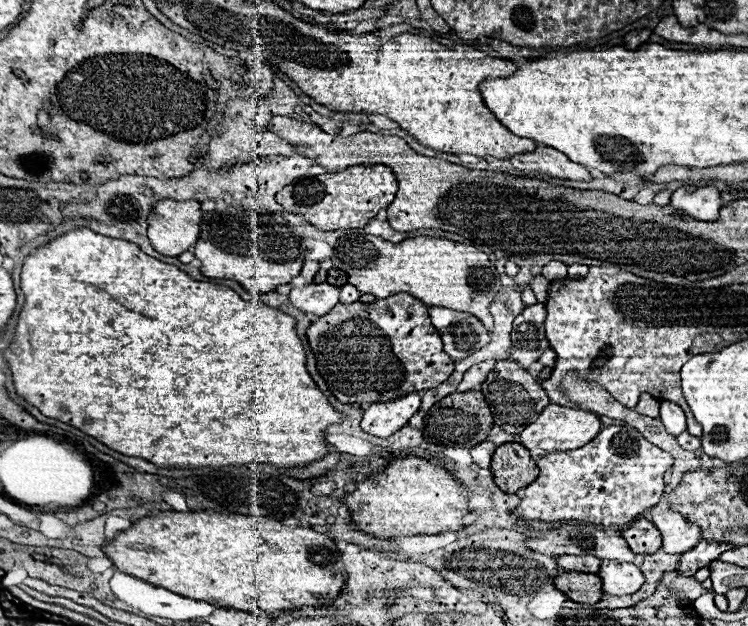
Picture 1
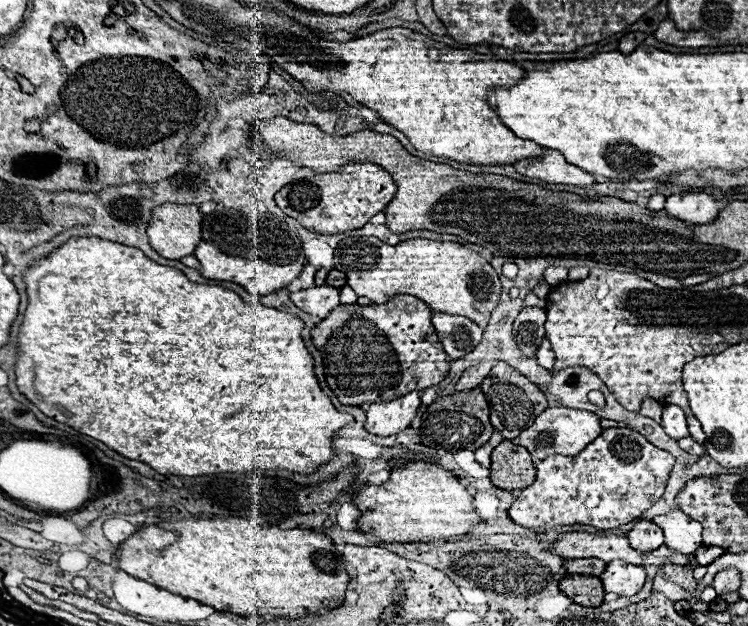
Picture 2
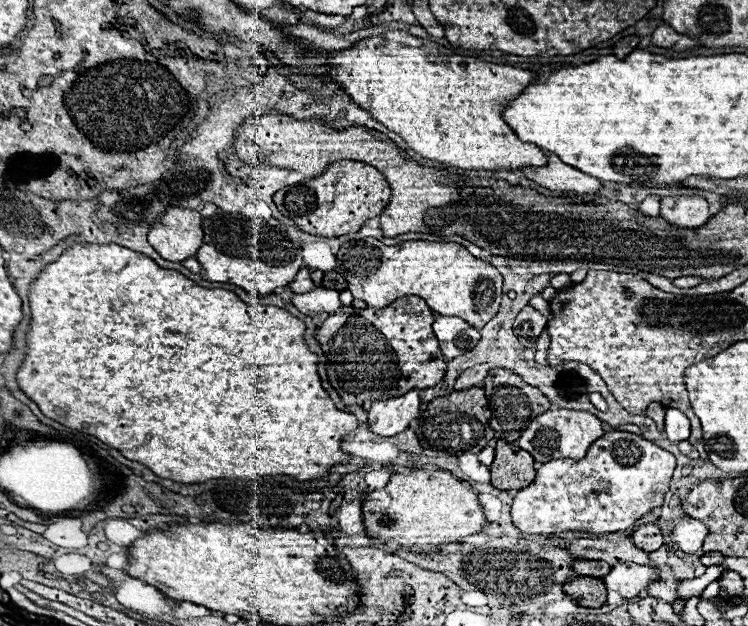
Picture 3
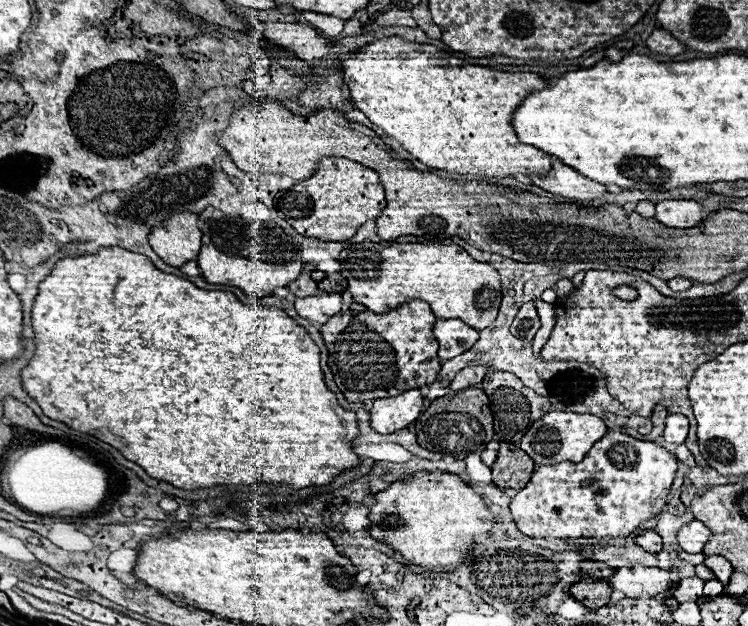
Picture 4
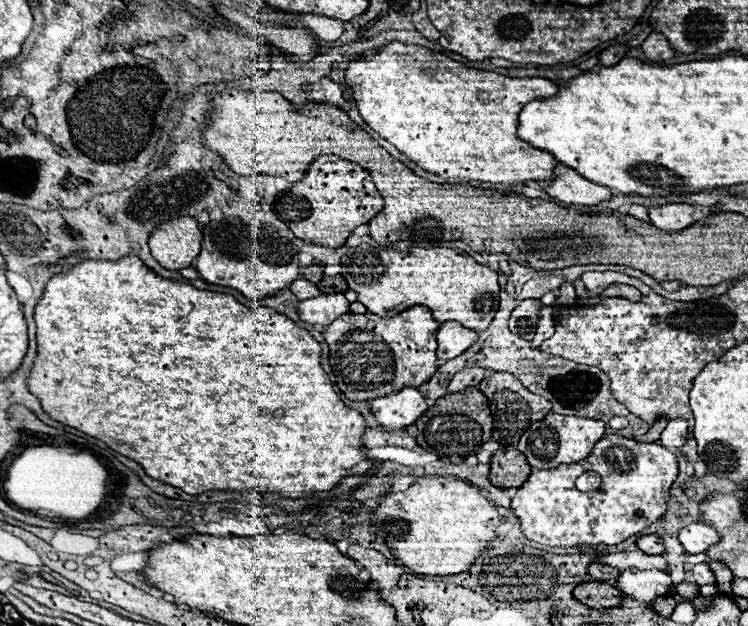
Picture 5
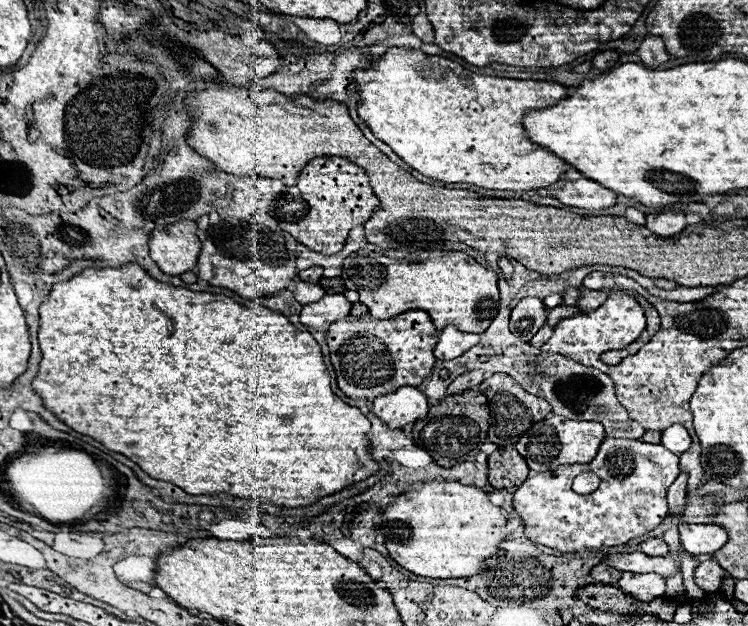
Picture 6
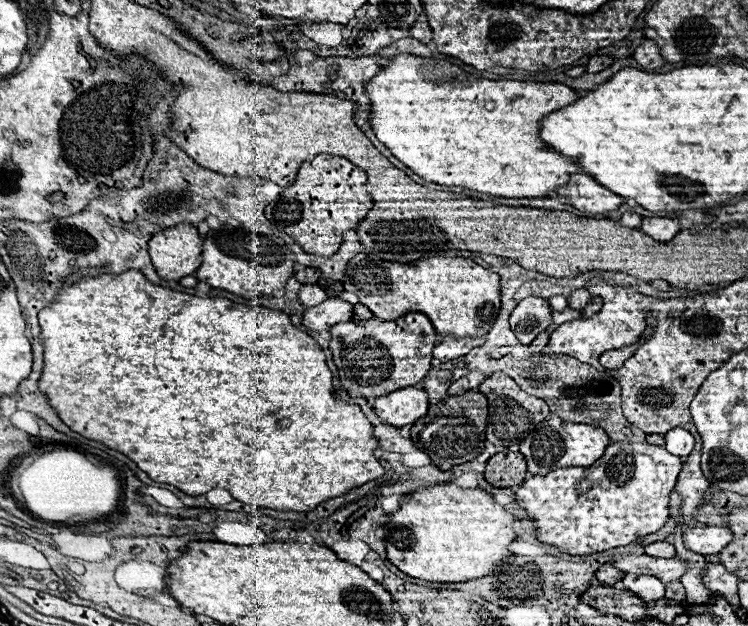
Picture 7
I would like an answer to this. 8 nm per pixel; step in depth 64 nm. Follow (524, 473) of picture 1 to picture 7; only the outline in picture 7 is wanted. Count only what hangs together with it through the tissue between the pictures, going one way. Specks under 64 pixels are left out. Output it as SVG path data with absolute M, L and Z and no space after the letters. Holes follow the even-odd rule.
M498 452L494 454L484 470L486 482L496 488L512 488L524 482L526 476L526 460L520 452Z

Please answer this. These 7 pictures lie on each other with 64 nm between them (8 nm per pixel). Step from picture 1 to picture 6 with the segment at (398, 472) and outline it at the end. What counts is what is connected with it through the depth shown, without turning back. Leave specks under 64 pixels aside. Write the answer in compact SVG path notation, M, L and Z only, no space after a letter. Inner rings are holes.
M426 482L420 490L406 492L394 498L394 502L384 508L380 514L384 518L378 528L386 534L384 546L390 552L390 558L404 570L424 576L424 578L470 578L484 570L486 558L494 558L500 552L500 542L508 538L506 524L508 516L500 506L494 506L488 500L488 494L476 486L462 486L460 482Z

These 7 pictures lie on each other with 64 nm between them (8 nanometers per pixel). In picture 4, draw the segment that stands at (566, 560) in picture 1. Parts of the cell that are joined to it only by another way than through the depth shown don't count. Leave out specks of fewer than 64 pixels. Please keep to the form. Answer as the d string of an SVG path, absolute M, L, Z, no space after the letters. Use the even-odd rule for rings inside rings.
M582 562L582 574L588 574L594 580L608 580L614 576L614 568L602 564L602 562Z

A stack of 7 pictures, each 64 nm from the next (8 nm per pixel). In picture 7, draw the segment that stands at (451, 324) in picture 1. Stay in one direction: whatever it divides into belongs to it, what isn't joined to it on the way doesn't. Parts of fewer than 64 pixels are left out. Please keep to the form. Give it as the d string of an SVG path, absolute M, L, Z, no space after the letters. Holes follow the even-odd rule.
M446 338L434 348L434 358L438 358L440 362L442 360L456 360L456 358L466 356L472 348L478 348L482 344L484 344L484 338L474 338L474 340L470 340L470 338L466 338L466 340Z

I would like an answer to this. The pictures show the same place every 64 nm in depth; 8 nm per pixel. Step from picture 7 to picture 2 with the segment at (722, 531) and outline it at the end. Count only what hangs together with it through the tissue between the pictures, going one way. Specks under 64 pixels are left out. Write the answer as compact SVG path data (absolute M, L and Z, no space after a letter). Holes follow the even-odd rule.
M674 510L652 520L664 530L664 544L680 554L694 554L702 546L702 524L690 520L690 516Z

